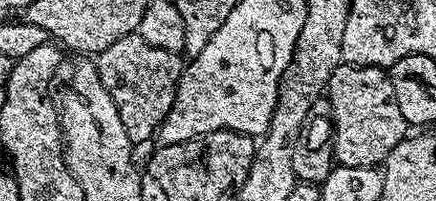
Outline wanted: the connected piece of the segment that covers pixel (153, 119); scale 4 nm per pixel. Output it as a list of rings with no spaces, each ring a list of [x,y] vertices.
[[[136,31],[105,47],[105,51],[94,58],[94,63],[101,75],[101,83],[105,83],[105,91],[109,91],[109,99],[113,99],[113,107],[117,107],[117,115],[121,115],[121,123],[125,123],[125,135],[129,135],[133,143],[147,141],[150,137],[152,140],[169,107],[173,107],[184,58],[162,47],[149,47]]]

